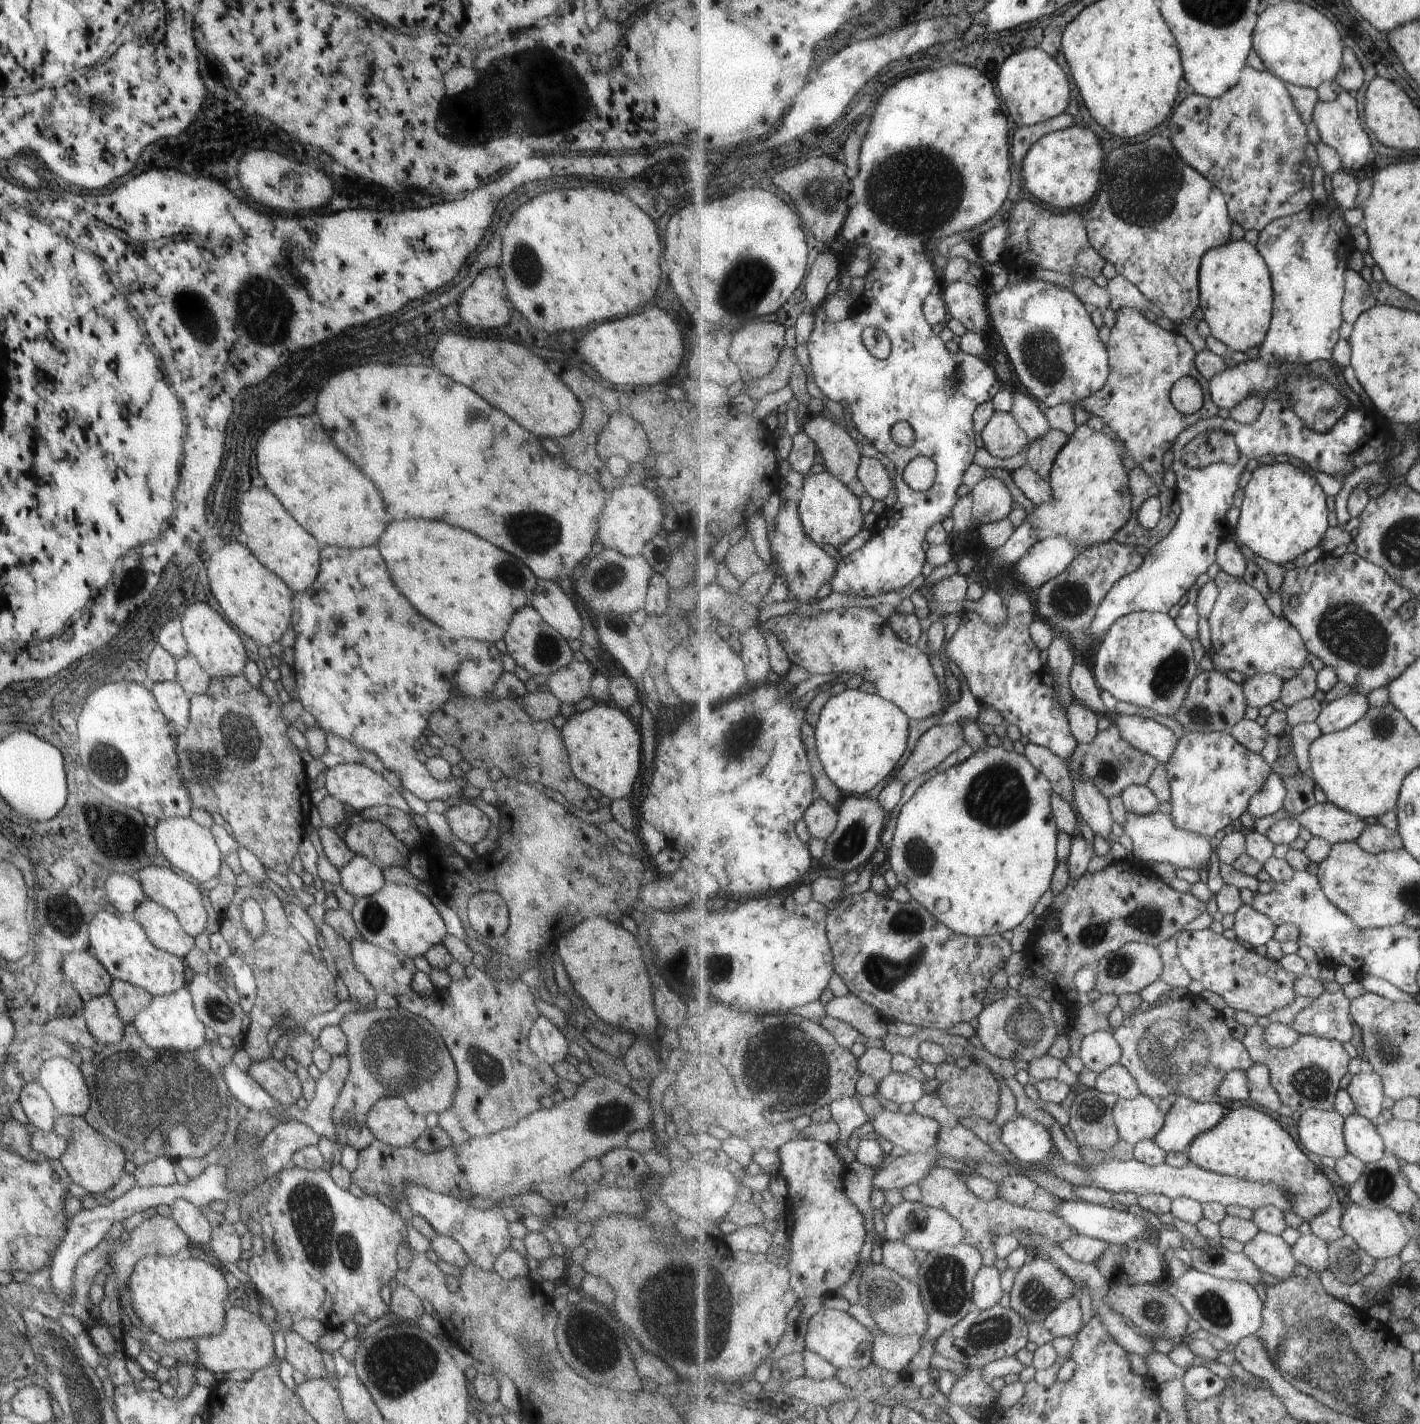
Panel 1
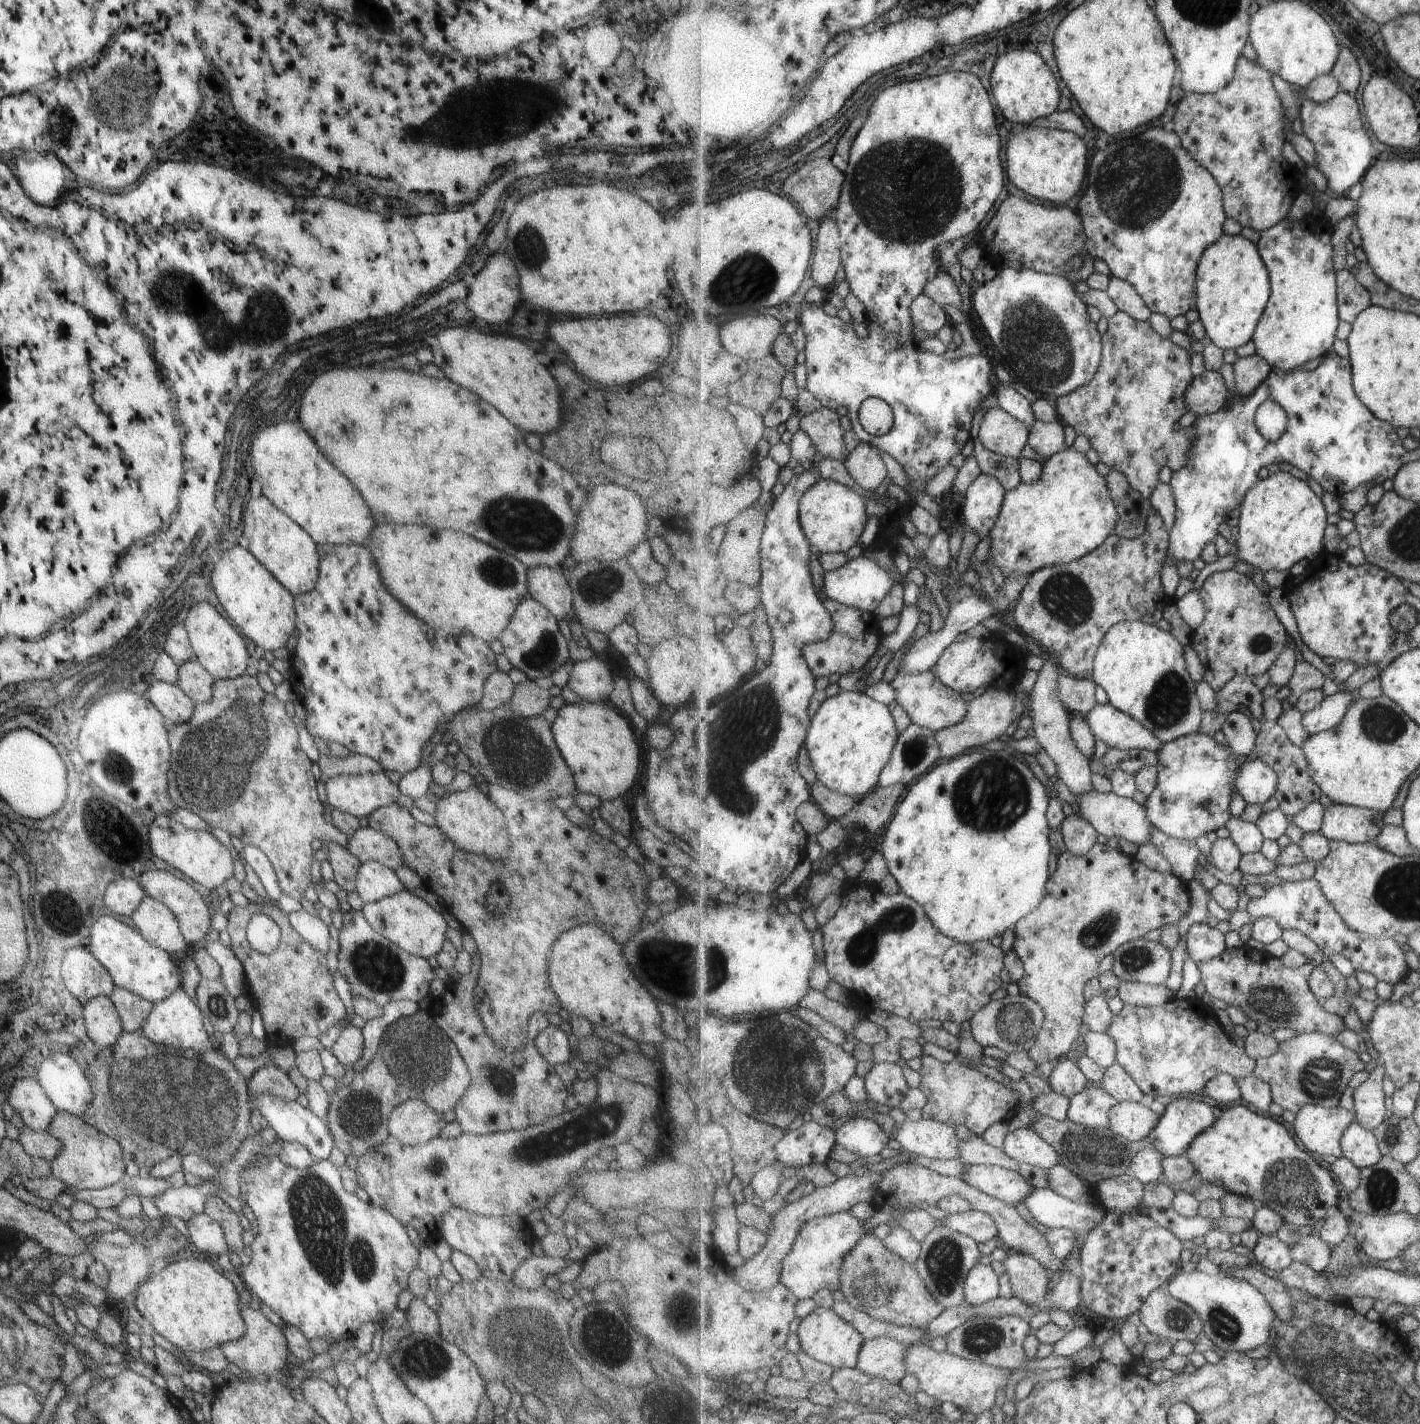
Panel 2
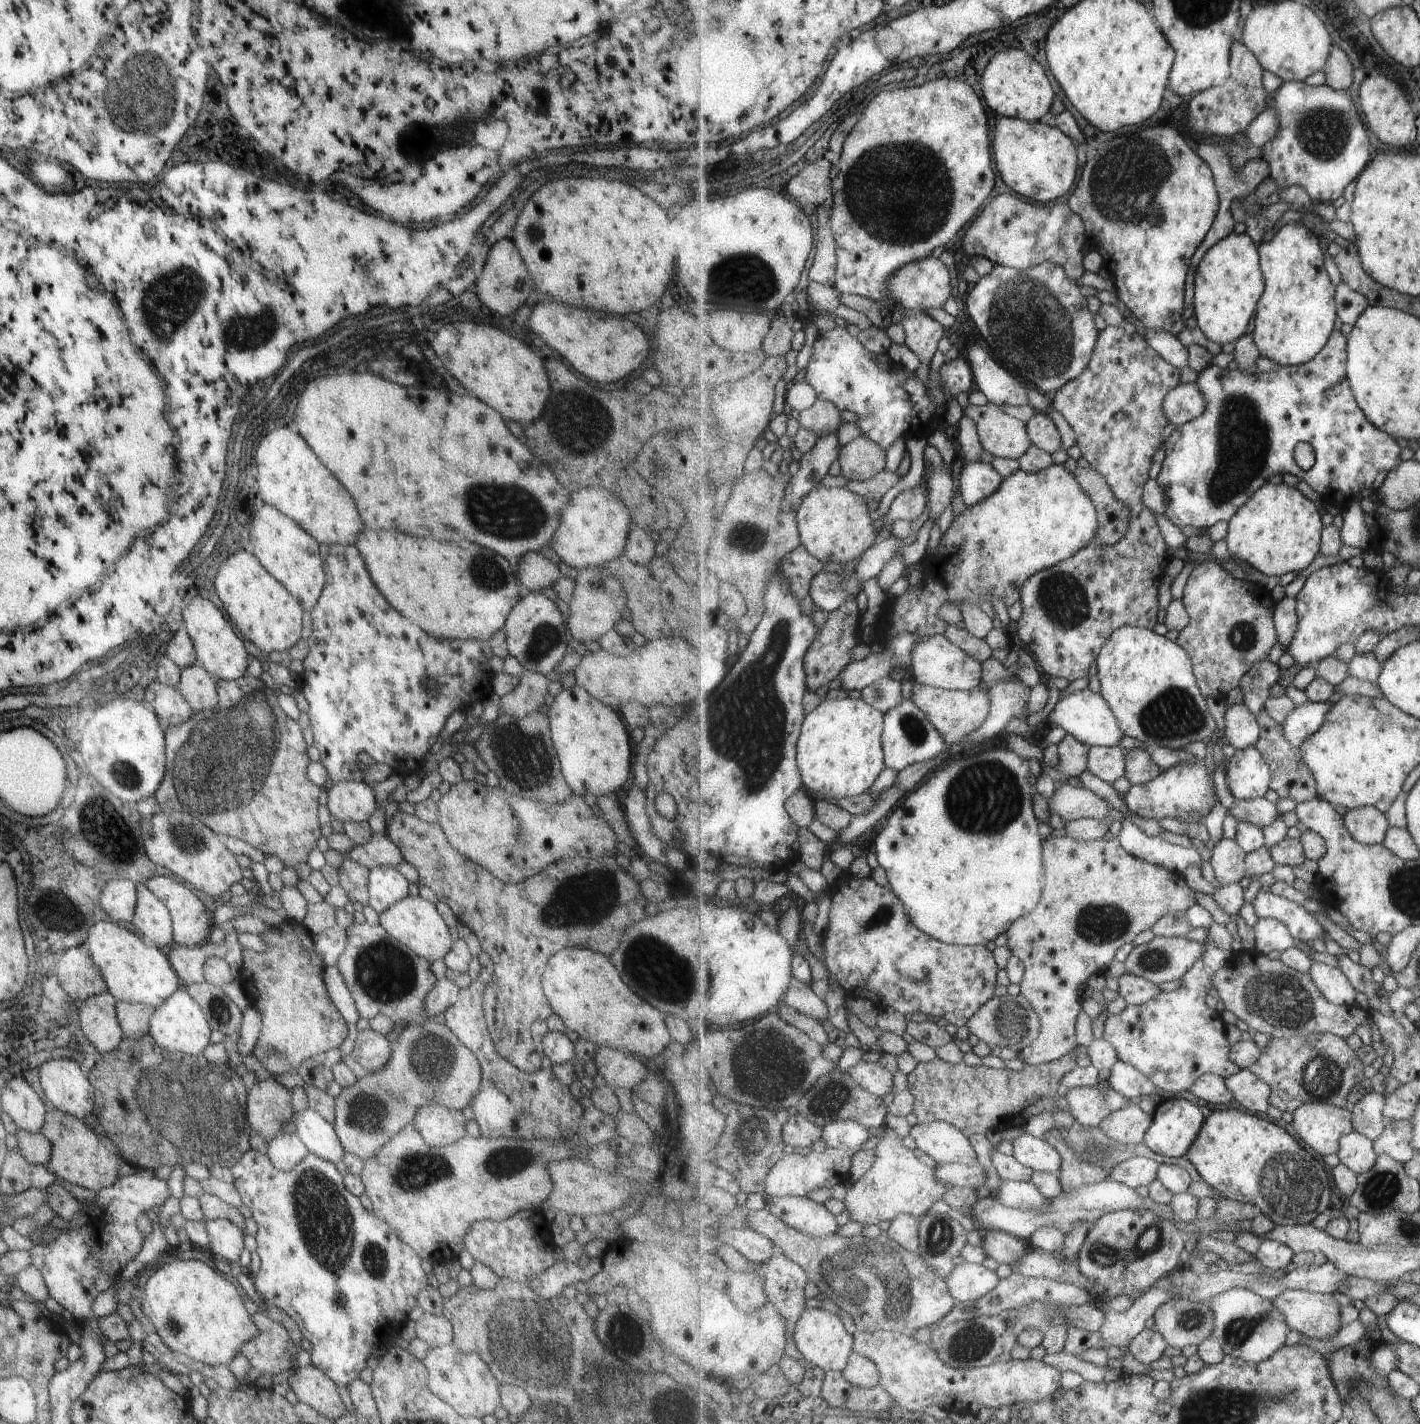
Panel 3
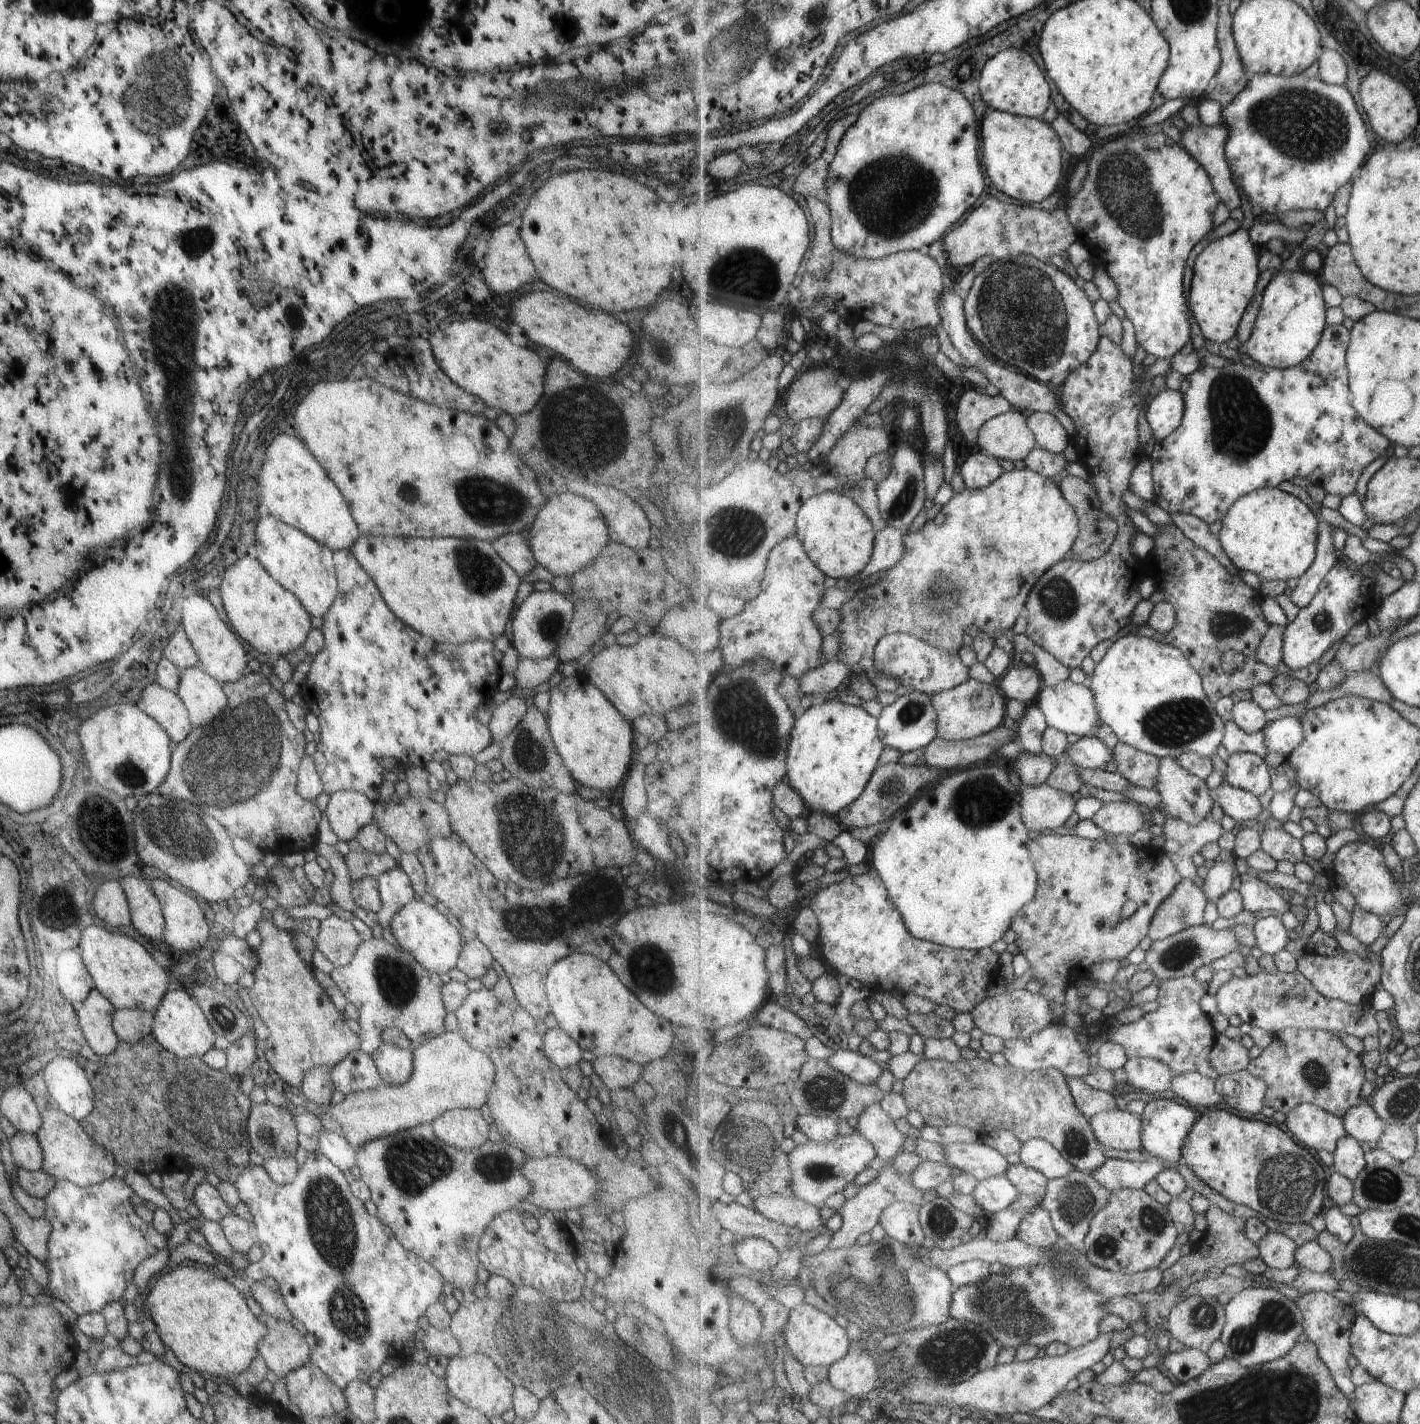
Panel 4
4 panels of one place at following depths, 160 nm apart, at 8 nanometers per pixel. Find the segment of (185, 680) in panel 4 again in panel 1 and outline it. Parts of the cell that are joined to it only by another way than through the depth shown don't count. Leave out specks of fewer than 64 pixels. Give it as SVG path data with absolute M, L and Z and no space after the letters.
M189 654L176 658L174 669L174 681L190 695L203 694L212 681Z

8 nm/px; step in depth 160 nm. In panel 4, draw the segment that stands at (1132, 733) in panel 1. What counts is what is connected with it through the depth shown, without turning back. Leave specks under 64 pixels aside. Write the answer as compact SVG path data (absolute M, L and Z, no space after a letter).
M1067 679L1055 686L1043 686L1035 704L1045 714L1050 727L1065 732L1067 735L1073 734L1079 738L1095 738L1099 722L1103 723L1101 714L1097 712L1096 695L1088 684L1073 684L1071 680Z

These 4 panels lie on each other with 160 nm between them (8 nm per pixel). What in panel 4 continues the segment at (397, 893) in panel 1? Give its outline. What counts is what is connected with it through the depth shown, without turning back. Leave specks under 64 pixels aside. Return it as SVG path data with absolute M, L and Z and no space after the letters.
M412 899L393 914L388 928L398 946L409 951L425 970L439 975L455 966L462 947L460 931L447 921L445 915L439 914L434 906Z

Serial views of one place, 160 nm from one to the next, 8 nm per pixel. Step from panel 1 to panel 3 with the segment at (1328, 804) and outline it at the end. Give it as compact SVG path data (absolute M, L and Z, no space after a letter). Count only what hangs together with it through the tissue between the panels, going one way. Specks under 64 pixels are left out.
M1360 806L1346 812L1344 823L1353 838L1366 845L1383 843L1391 827L1388 815L1372 806Z

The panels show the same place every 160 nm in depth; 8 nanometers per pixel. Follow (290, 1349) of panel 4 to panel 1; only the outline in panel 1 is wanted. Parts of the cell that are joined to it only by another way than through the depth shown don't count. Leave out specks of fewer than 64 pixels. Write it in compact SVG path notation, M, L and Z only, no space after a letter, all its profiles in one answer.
M228 1306L221 1330L214 1335L197 1337L194 1339L199 1367L209 1370L214 1376L227 1374L230 1370L245 1369L251 1374L257 1369L269 1365L275 1357L272 1351L271 1331L260 1317L239 1307Z

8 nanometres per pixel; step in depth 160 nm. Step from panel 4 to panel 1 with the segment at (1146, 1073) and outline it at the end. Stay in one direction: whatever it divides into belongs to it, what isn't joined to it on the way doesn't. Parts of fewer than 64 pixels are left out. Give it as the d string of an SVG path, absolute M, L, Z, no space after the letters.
M1120 1062L1097 1074L1097 1080L1093 1087L1102 1093L1113 1093L1121 1099L1133 1100L1143 1094L1140 1085L1126 1066Z

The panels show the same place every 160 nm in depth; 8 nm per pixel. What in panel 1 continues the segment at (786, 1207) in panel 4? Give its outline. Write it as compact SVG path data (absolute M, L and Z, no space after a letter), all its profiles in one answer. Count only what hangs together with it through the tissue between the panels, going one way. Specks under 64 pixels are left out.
M805 1137L784 1144L777 1153L781 1160L779 1172L789 1184L789 1193L784 1205L794 1214L792 1219L794 1223L791 1228L790 1261L787 1266L791 1273L791 1286L800 1299L824 1298L836 1293L853 1278L860 1264L861 1251L867 1238L865 1216L845 1194L843 1179L847 1164L839 1160L839 1156L835 1154L830 1143Z

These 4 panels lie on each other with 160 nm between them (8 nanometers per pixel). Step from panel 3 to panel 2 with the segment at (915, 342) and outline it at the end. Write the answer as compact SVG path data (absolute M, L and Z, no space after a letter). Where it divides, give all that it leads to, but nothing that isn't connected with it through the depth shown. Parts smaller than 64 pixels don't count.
M923 295L913 301L912 319L919 330L925 330L930 336L935 336L945 324L951 324L949 316L943 307L932 298Z

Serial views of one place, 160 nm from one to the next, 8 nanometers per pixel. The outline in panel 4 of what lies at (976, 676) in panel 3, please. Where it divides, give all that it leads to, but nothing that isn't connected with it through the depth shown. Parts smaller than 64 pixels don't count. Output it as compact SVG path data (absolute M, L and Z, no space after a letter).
M896 633L885 637L877 646L876 662L881 675L895 678L901 685L929 695L956 688L969 680L970 668L958 653L943 650L941 646L925 642L923 638L917 638L913 634Z

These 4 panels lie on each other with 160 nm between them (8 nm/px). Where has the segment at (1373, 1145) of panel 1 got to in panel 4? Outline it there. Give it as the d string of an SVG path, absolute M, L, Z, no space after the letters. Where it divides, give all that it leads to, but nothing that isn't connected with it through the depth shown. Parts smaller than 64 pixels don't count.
M1353 1136L1343 1138L1337 1144L1334 1153L1334 1161L1331 1166L1331 1172L1339 1172L1343 1176L1349 1176L1351 1180L1355 1181L1368 1166L1366 1160L1366 1153L1361 1142Z

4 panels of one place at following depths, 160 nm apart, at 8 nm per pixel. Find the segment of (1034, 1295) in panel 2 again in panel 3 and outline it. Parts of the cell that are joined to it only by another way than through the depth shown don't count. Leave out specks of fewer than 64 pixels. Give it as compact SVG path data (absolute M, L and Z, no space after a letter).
M987 1229L981 1232L983 1250L989 1258L994 1259L999 1264L1009 1266L1016 1265L1022 1261L1024 1250L1027 1249L1028 1241L1016 1237L1014 1234Z

